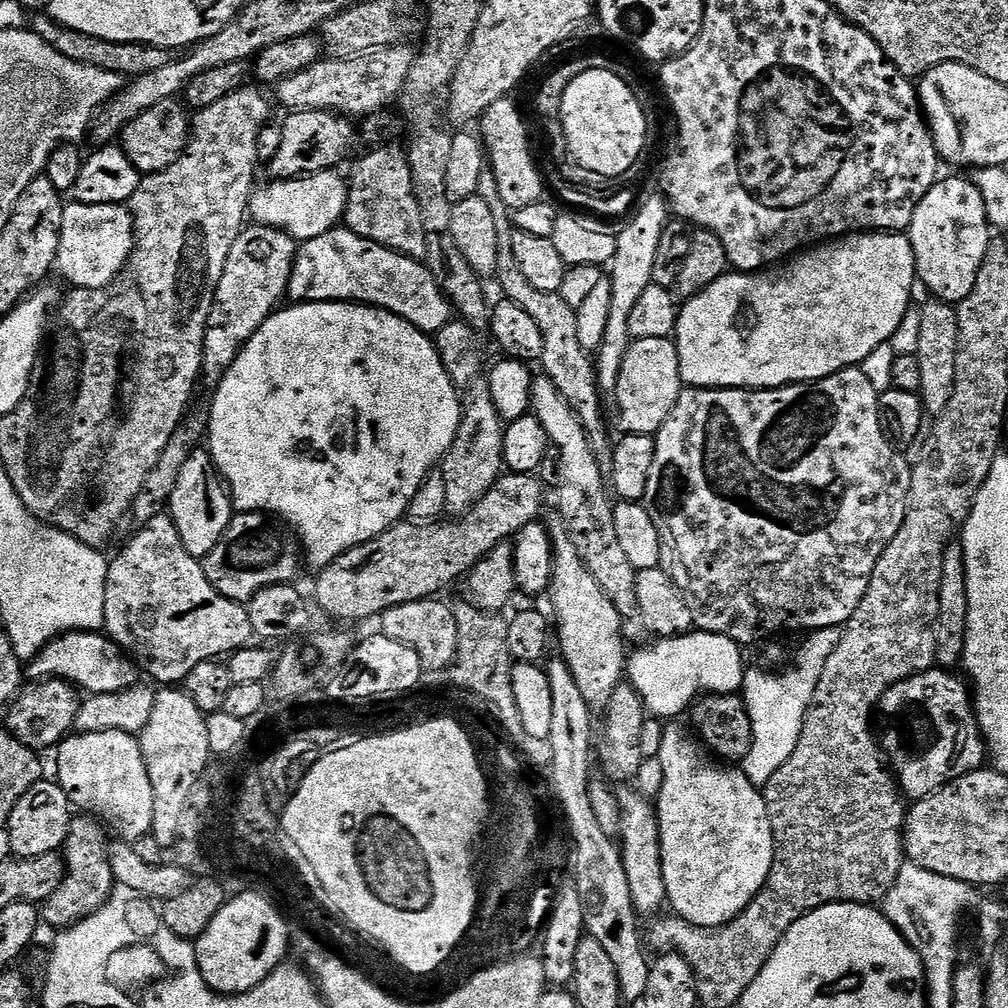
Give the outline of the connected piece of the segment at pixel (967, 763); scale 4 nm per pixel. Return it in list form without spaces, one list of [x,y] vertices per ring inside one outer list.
[[[933,666],[926,672],[919,672],[910,678],[906,678],[902,682],[898,682],[894,686],[890,686],[890,690],[886,690],[886,694],[882,694],[878,705],[878,711],[874,716],[874,724],[878,729],[878,743],[881,753],[886,757],[886,763],[896,778],[896,783],[900,785],[900,791],[909,801],[915,802],[926,798],[930,794],[934,794],[942,786],[946,786],[950,782],[954,782],[958,778],[962,778],[971,772],[979,772],[986,764],[986,745],[984,743],[984,735],[980,732],[980,723],[976,720],[976,709],[974,707],[974,696],[970,691],[969,685],[956,677],[957,673],[952,670],[945,670],[939,666]]]

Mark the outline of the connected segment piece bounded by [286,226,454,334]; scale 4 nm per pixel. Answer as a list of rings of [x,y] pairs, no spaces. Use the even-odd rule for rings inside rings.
[[[343,226],[326,230],[326,234],[318,234],[318,238],[310,238],[297,247],[286,296],[292,304],[369,304],[372,308],[381,308],[402,317],[406,322],[410,322],[410,326],[425,334],[435,334],[454,318],[452,303],[438,286],[434,274],[430,274],[427,264],[415,260],[412,256],[403,256],[378,242],[370,242]]]

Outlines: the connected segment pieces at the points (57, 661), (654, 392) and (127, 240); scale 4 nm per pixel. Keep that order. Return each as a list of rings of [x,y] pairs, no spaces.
[[[66,632],[51,640],[39,656],[27,665],[26,676],[32,682],[59,678],[75,684],[77,689],[85,693],[95,694],[126,690],[131,684],[137,683],[138,669],[132,657],[125,654],[107,635],[100,632]]]
[[[675,339],[632,340],[622,362],[622,370],[618,374],[614,393],[616,412],[620,415],[619,431],[624,434],[655,436],[666,422],[666,418],[670,418],[684,387]]]
[[[68,202],[62,214],[56,268],[69,280],[72,288],[101,288],[120,275],[135,244],[132,213],[125,205]]]

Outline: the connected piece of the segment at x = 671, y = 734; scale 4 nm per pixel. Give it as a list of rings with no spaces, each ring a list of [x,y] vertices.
[[[668,722],[665,723],[664,733],[662,734],[662,748],[660,750],[659,760],[665,774],[663,775],[662,790],[654,799],[656,821],[660,827],[662,878],[666,886],[667,903],[670,905],[670,908],[672,904],[671,911],[675,913],[675,915],[686,922],[690,922],[696,928],[720,928],[724,924],[729,924],[762,890],[762,886],[770,874],[770,866],[776,857],[776,843],[774,842],[774,834],[770,826],[770,818],[766,810],[763,791],[761,791],[757,785],[752,784],[750,778],[746,778],[746,774],[742,770],[736,769],[735,772],[735,770],[732,769],[735,767],[714,762],[713,757],[702,747],[701,741],[694,738],[693,733],[689,731],[687,727],[685,728],[686,729],[680,725],[680,722]]]

